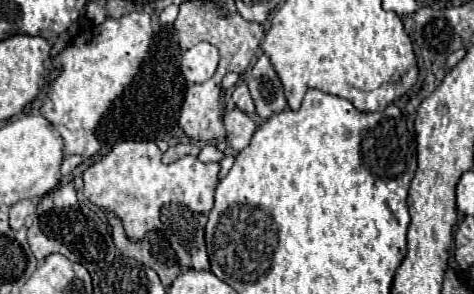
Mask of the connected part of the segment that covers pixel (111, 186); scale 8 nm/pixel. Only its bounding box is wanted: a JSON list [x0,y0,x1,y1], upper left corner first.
[84,142,220,270]

